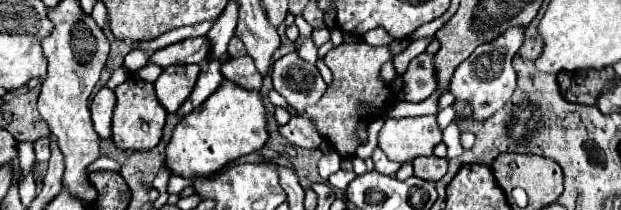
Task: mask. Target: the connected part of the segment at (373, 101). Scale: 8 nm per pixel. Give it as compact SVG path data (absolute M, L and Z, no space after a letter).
M365 42L335 46L325 56L325 64L333 72L333 84L337 84L337 90L327 90L321 100L313 108L307 108L303 114L313 120L317 132L321 132L321 138L329 140L341 158L355 156L355 150L361 144L357 130L367 126L369 120L385 114L395 102L393 88L381 80L381 66L387 60L391 60L387 46L369 46Z

